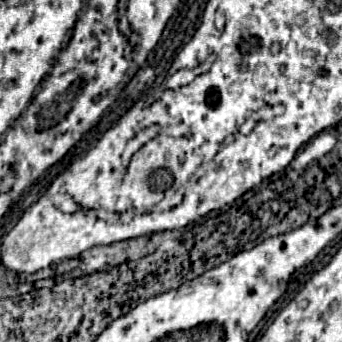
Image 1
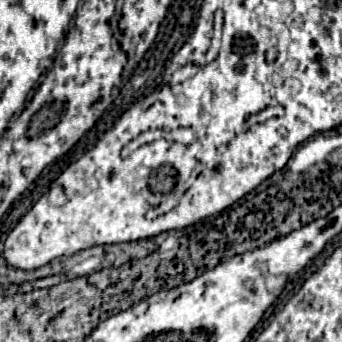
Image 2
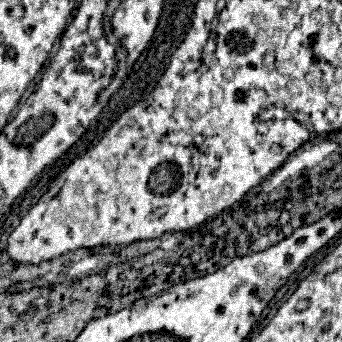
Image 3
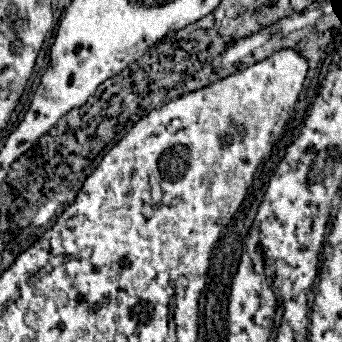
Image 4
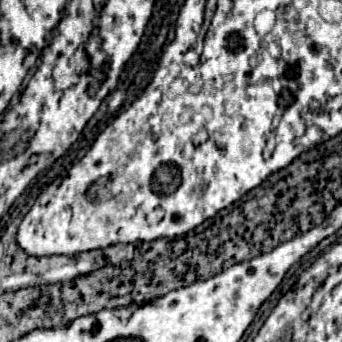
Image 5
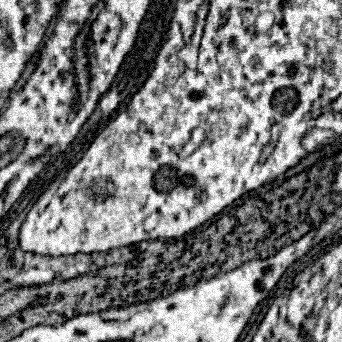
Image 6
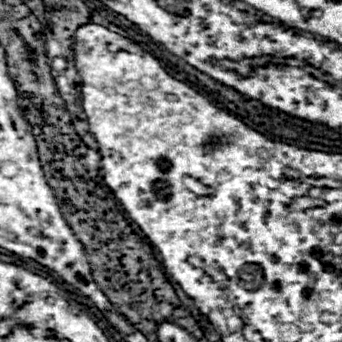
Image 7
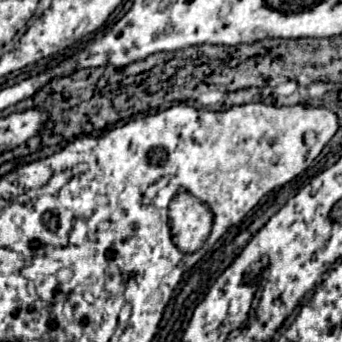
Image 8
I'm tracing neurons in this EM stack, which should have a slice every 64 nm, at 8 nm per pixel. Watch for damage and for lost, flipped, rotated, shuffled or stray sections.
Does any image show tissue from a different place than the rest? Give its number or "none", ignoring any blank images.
none

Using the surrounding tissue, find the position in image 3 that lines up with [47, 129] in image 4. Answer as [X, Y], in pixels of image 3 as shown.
[280, 244]

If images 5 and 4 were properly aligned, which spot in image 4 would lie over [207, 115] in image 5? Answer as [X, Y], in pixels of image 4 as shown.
[151, 235]

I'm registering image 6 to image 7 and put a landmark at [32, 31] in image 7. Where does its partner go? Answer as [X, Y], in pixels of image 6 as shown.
[18, 296]

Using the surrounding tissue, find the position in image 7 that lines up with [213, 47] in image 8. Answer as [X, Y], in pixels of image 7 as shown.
[40, 162]

